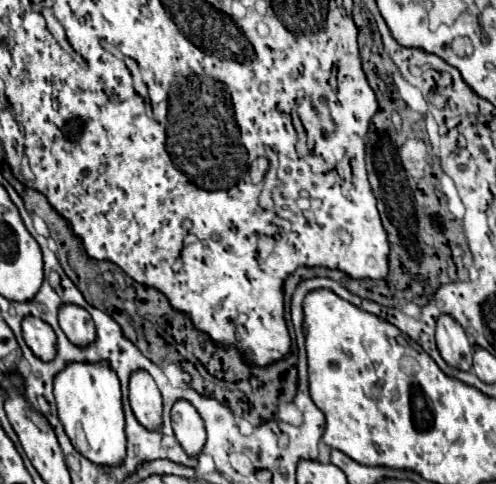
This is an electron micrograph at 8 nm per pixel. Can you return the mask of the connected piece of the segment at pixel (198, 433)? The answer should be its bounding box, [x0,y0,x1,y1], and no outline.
[172,399,206,455]

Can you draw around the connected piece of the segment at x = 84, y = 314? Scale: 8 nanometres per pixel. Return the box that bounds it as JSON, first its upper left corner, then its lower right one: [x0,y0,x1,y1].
[58,303,96,343]

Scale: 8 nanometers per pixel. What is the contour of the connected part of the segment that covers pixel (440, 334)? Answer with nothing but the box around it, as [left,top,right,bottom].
[436,313,472,371]

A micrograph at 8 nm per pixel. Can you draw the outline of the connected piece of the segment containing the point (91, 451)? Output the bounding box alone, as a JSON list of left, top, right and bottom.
[54,361,126,465]

